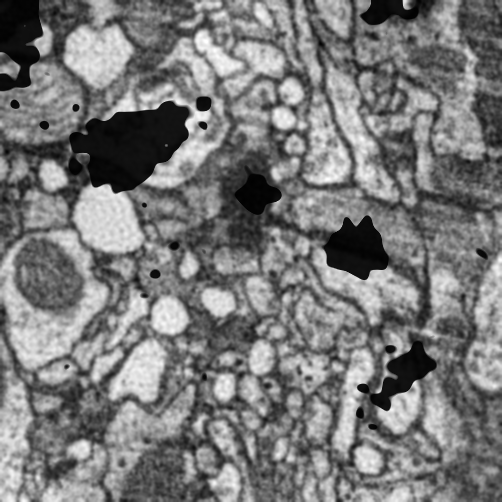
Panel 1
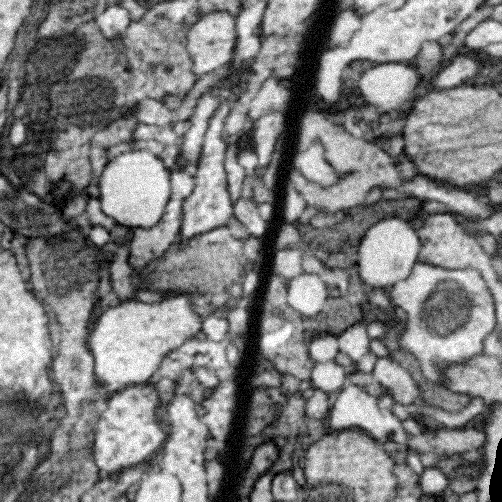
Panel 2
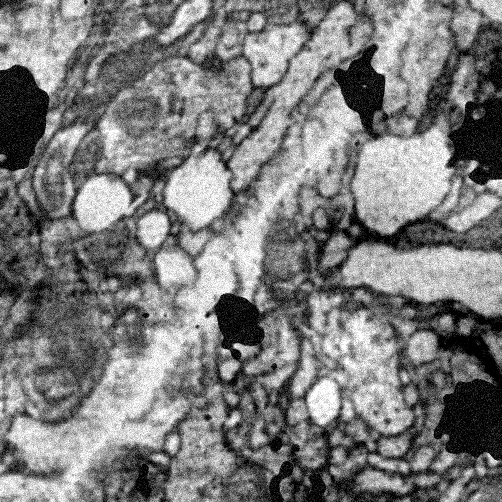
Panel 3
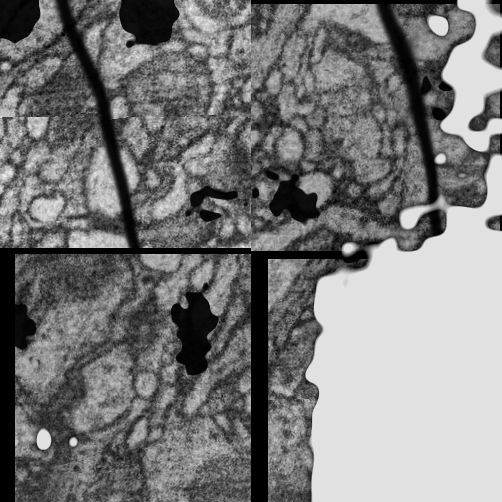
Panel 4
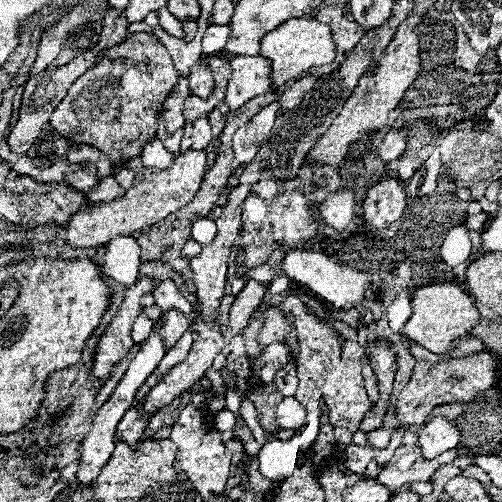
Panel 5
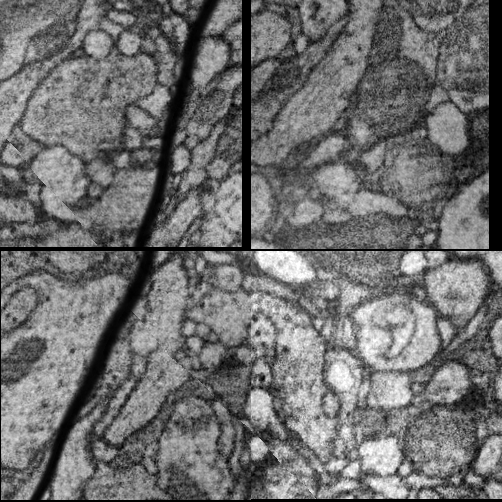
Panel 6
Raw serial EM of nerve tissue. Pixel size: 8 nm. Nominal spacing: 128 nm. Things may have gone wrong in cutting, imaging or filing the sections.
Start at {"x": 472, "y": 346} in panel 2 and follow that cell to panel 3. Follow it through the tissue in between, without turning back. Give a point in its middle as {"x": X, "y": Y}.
{"x": 494, "y": 284}

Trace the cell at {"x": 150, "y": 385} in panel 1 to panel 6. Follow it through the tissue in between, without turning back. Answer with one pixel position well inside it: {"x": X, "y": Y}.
{"x": 381, "y": 455}

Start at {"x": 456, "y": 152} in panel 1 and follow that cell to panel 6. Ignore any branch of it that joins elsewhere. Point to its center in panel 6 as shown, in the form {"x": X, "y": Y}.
{"x": 79, "y": 106}

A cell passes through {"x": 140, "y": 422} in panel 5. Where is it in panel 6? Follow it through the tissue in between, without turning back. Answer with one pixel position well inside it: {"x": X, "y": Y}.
{"x": 102, "y": 451}

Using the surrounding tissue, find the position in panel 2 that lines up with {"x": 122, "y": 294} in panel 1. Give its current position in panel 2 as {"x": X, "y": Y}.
{"x": 370, "y": 327}

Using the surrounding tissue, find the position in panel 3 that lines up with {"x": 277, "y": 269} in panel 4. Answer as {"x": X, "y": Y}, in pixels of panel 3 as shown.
{"x": 45, "y": 55}

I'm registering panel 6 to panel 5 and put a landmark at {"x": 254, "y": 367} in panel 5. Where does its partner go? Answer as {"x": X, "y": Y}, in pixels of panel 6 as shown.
{"x": 222, "y": 357}

